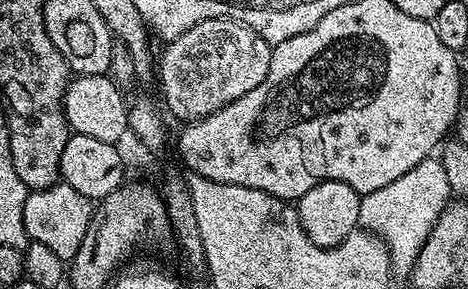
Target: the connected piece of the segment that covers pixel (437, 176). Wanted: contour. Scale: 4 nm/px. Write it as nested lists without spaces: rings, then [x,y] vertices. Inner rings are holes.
[[[435,157],[422,159],[404,176],[397,177],[397,181],[385,185],[385,189],[362,196],[359,227],[383,241],[396,272],[410,272],[411,264],[424,247],[437,217],[450,202],[451,196],[441,161]]]

